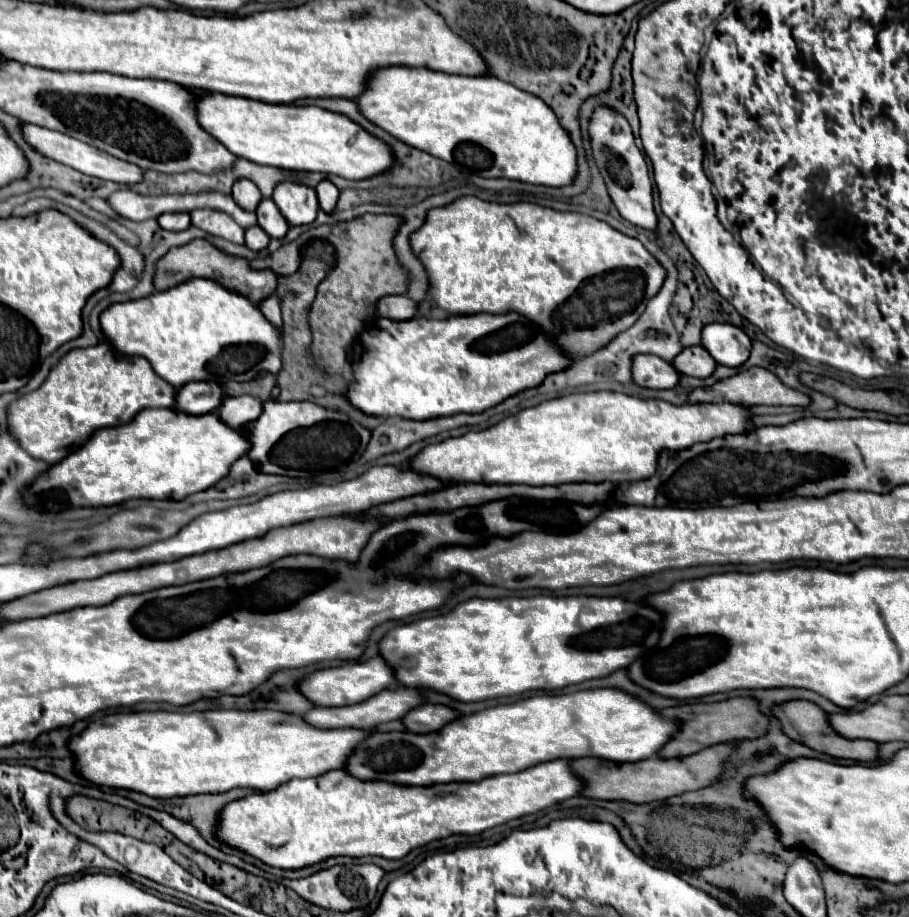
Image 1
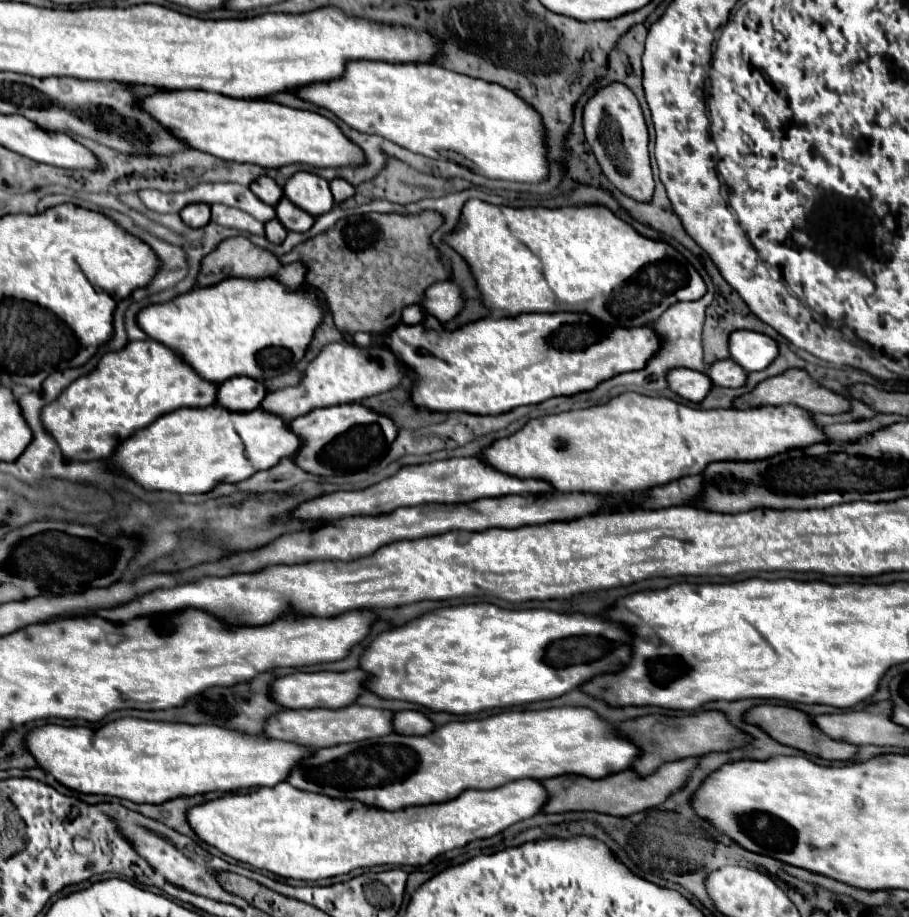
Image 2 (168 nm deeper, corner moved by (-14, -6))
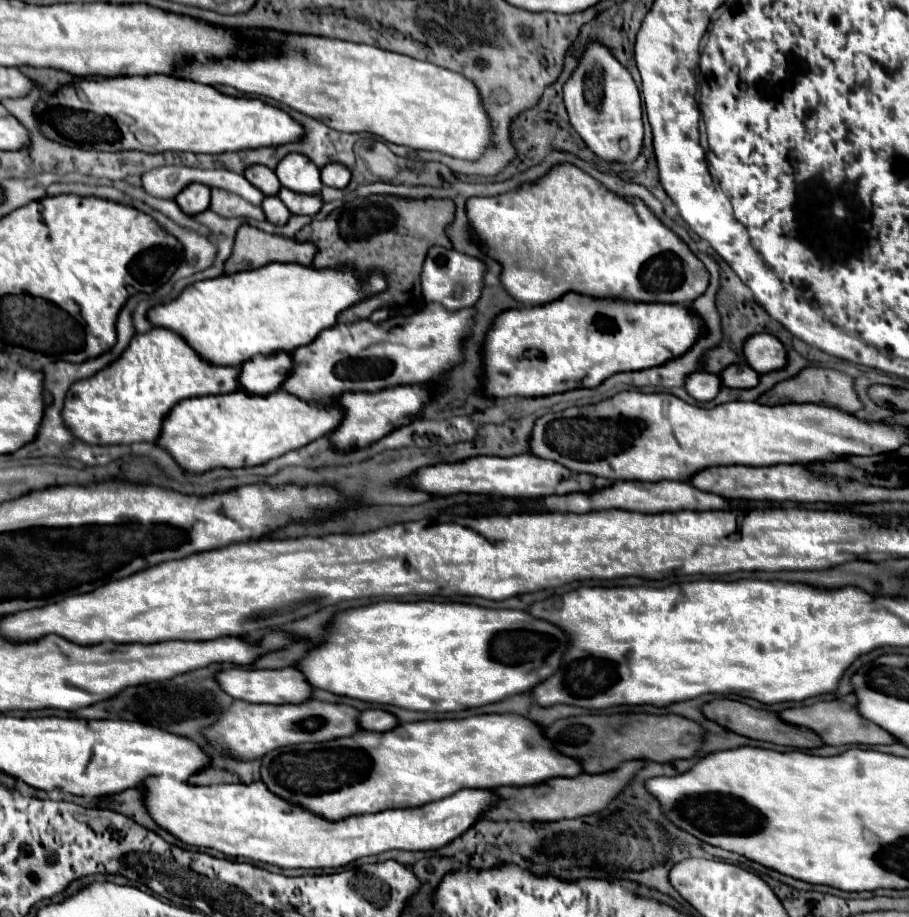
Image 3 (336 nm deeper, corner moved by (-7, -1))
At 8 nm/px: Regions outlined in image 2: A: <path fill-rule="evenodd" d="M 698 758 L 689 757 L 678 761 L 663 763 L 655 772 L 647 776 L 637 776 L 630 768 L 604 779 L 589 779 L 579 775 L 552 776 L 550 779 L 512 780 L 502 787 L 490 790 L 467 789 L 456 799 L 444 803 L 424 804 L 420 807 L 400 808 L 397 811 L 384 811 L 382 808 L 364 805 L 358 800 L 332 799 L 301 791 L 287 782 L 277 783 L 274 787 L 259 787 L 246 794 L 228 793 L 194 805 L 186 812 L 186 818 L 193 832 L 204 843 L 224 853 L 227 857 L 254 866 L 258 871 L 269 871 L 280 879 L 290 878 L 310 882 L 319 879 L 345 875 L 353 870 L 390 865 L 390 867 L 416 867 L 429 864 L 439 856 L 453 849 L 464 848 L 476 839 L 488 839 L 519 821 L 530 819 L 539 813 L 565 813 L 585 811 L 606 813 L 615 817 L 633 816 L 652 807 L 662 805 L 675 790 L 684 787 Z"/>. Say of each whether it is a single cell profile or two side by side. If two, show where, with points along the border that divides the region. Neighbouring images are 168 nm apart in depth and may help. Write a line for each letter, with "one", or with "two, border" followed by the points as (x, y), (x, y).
A: two, border (540, 781), (547, 796), (546, 801), (542, 805), (542, 811)

